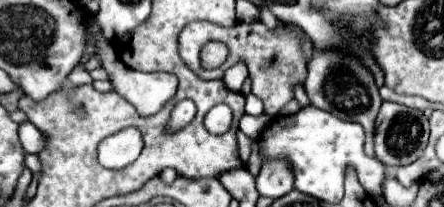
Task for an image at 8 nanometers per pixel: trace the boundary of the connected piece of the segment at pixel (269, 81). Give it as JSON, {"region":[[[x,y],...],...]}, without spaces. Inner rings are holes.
{"region":[[[190,22],[178,36],[178,50],[184,63],[202,80],[218,80],[224,78],[224,72],[234,66],[234,62],[244,60],[252,78],[252,94],[264,102],[264,112],[276,116],[288,100],[294,98],[294,88],[306,80],[306,66],[308,60],[302,52],[304,46],[304,32],[294,24],[280,24],[276,30],[270,30],[264,22],[236,22],[234,26],[220,26],[214,22]],[[222,40],[230,42],[230,56],[216,70],[204,70],[201,66],[200,51],[202,42]]]}

